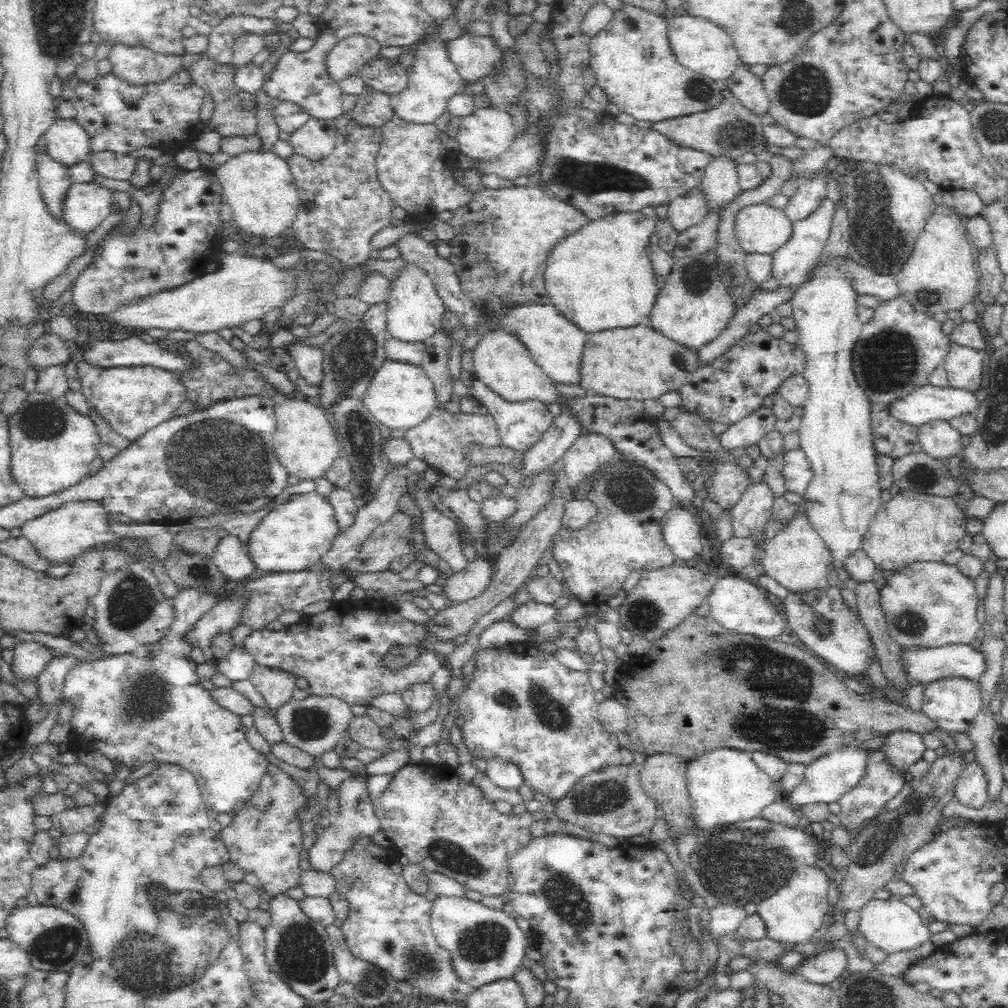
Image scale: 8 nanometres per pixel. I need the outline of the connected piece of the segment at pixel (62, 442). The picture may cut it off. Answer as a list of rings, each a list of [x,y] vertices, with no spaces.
[[[34,392],[22,406],[8,419],[9,447],[11,450],[10,474],[14,483],[22,489],[24,496],[42,498],[61,492],[79,484],[89,476],[90,464],[98,457],[98,449],[103,444],[90,416],[76,412],[64,398],[54,398],[48,394]]]

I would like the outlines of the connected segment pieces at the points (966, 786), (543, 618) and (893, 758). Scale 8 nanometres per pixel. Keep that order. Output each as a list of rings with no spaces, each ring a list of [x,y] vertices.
[[[970,761],[958,777],[954,797],[961,804],[981,808],[989,800],[988,779],[986,770],[982,764]]]
[[[530,599],[526,604],[514,608],[510,616],[516,626],[524,630],[536,629],[540,625],[553,621],[560,605],[561,603],[546,604]]]
[[[907,731],[888,734],[884,746],[889,762],[903,771],[921,760],[927,750],[922,735]]]

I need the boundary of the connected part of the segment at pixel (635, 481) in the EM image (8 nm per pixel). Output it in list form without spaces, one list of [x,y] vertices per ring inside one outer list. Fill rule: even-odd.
[[[624,456],[612,458],[599,468],[600,476],[590,484],[590,490],[586,490],[586,500],[594,505],[595,515],[579,529],[560,527],[551,544],[553,558],[557,560],[572,596],[584,604],[596,606],[616,596],[632,572],[659,569],[676,562],[672,551],[664,542],[661,529],[664,515],[676,506],[670,488],[651,468]]]

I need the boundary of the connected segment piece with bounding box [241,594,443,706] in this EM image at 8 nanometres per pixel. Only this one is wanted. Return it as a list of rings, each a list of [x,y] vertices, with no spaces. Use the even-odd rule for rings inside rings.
[[[357,594],[282,630],[252,630],[241,646],[252,655],[256,665],[280,667],[306,679],[311,695],[336,696],[350,705],[368,706],[382,694],[403,696],[415,685],[430,683],[435,672],[443,667],[433,649],[422,650],[422,658],[400,672],[390,672],[380,666],[381,658],[393,644],[426,648],[425,640],[424,626],[402,618],[381,599],[367,599]]]

